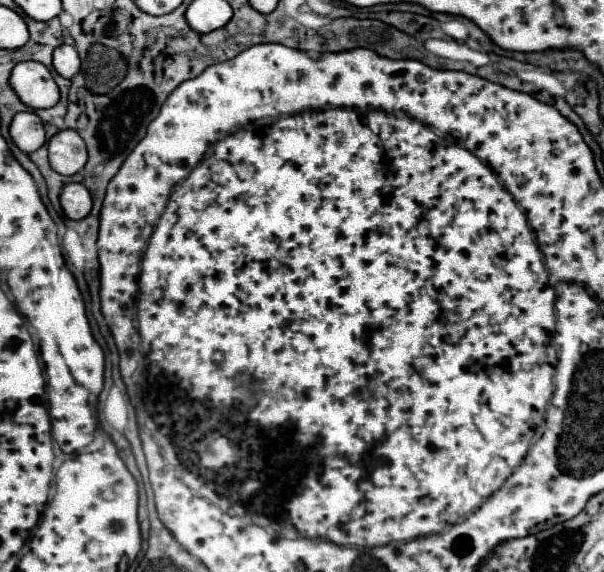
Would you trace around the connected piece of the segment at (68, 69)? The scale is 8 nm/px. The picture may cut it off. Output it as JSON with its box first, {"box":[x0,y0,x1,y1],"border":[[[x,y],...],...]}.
{"box":[53,46,79,78],"border":[[[59,46],[53,52],[53,68],[63,78],[73,78],[79,72],[79,54],[73,46]]]}

